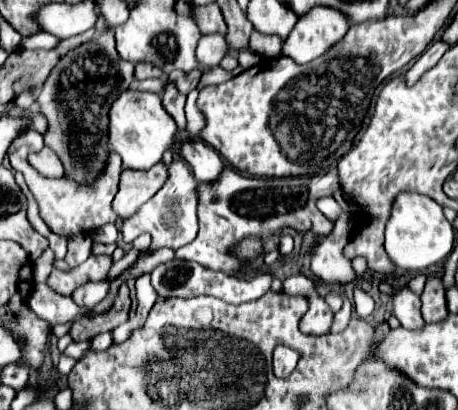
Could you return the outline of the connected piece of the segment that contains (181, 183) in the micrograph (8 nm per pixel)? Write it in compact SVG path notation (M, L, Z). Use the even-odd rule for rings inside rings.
M174 161L168 169L168 179L166 179L164 187L150 201L146 201L134 217L124 221L124 225L122 225L124 241L134 241L138 235L150 233L152 235L152 245L150 245L152 249L170 247L176 251L178 247L190 243L198 231L198 217L196 217L198 185L200 183L196 181L188 163Z

